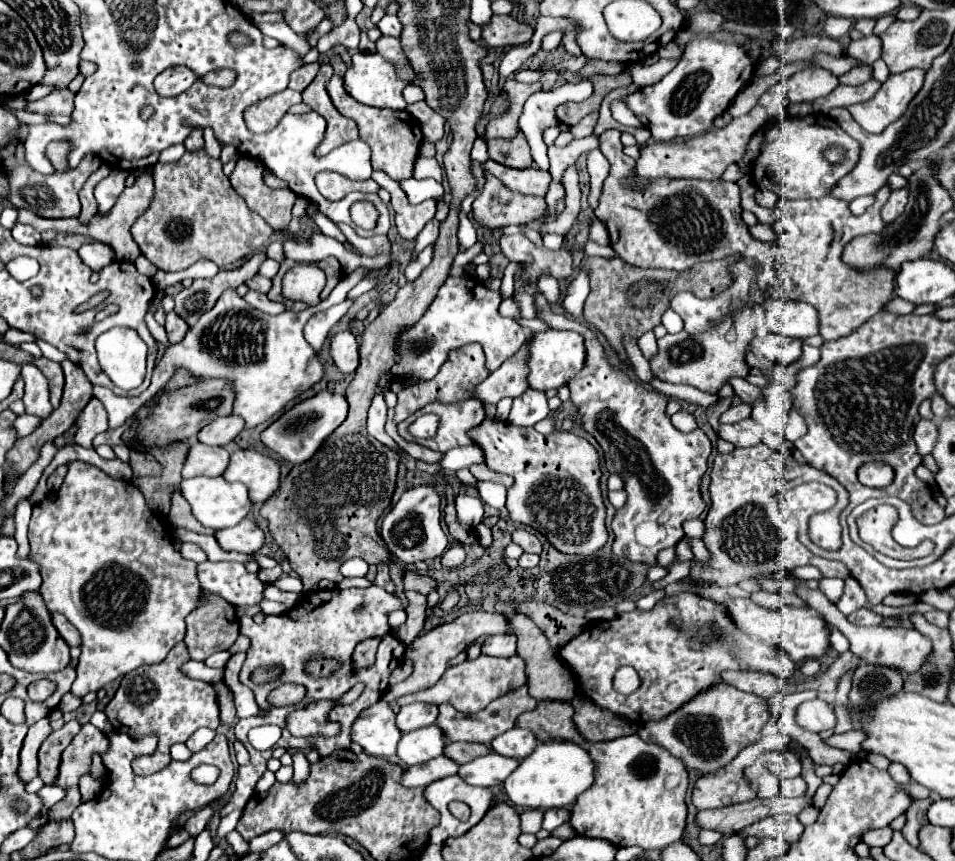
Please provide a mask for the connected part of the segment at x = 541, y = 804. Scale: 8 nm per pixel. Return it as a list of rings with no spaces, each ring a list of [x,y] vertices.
[[[539,742],[533,754],[505,780],[505,792],[513,804],[531,809],[567,808],[595,782],[595,764],[585,748],[573,742]]]

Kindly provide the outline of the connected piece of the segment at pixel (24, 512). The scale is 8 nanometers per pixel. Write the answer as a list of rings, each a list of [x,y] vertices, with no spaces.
[[[21,500],[15,508],[15,540],[19,542],[19,554],[29,554],[29,542],[27,542],[27,526],[31,518],[31,504],[27,500]]]

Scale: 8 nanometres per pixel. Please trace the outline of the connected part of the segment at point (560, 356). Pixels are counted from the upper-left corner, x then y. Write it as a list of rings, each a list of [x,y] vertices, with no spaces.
[[[547,330],[533,336],[529,346],[529,386],[537,390],[567,386],[577,372],[585,366],[585,344],[579,332],[569,330]]]

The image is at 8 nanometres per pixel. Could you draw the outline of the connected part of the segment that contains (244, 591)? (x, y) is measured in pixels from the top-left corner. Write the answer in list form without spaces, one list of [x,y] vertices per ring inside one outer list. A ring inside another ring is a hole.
[[[203,562],[197,566],[197,576],[201,588],[225,598],[227,602],[247,608],[259,606],[265,590],[265,582],[245,570],[243,564],[237,562]]]

